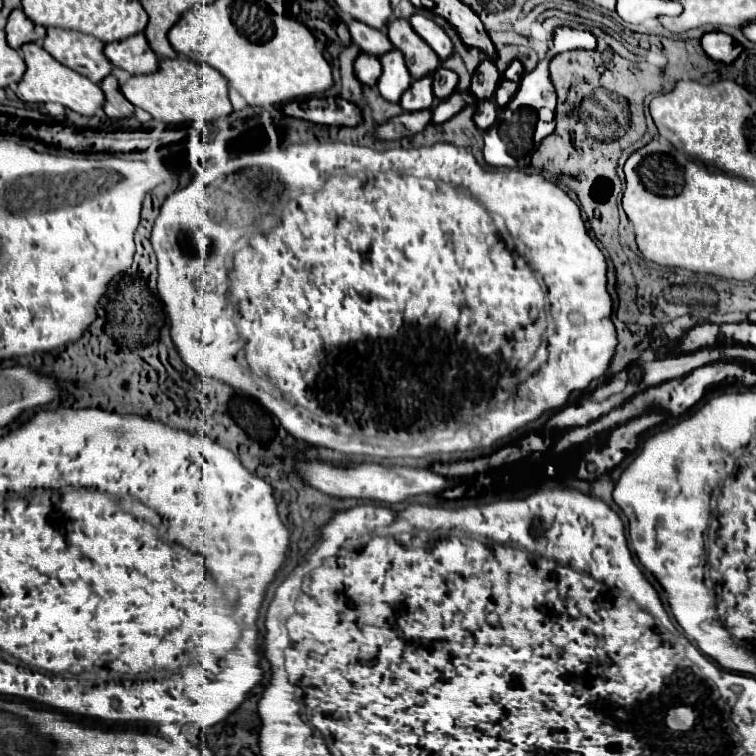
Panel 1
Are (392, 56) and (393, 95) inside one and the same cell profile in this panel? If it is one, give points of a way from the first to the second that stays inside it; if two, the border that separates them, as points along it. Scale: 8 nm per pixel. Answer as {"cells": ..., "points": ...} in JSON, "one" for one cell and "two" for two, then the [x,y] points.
{"cells":"one","points":[[398,62]]}

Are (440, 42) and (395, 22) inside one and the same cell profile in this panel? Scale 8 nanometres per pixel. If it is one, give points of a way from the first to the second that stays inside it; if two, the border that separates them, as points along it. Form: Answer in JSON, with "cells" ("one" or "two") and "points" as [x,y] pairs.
{"cells":"two","points":[[409,18],[411,26],[416,30],[416,33],[432,47],[436,55],[441,59],[441,62]]}

